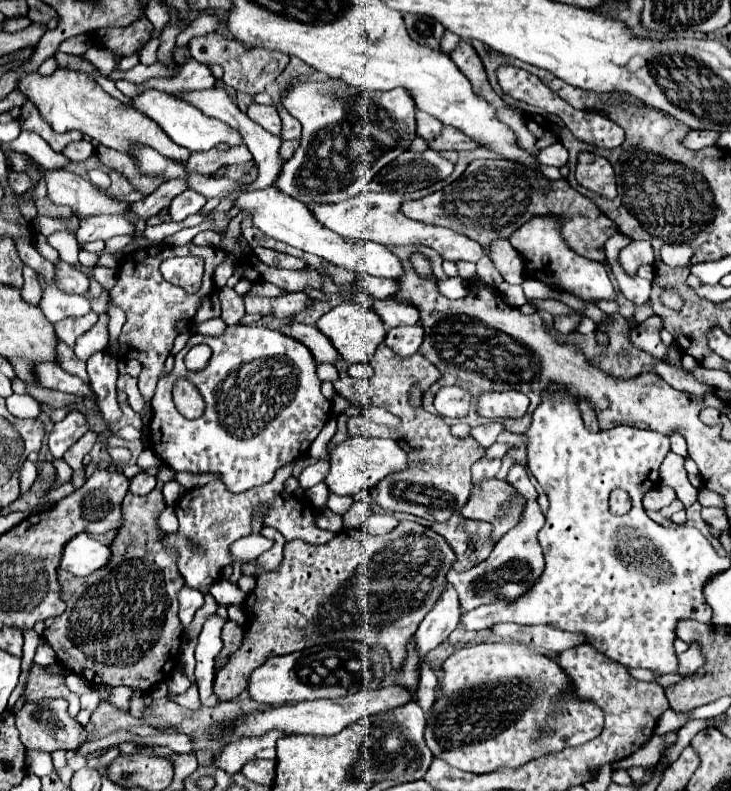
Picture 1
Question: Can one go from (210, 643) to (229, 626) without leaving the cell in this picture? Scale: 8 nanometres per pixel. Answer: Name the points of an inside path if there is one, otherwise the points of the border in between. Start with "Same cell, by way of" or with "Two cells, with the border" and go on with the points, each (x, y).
Two cells, with the border (215, 674), (214, 663), (215, 658), (218, 656), (218, 653), (222, 650), (223, 647), (221, 632), (225, 621)

